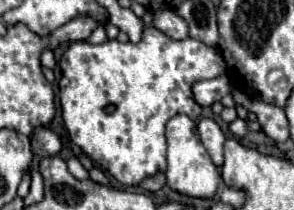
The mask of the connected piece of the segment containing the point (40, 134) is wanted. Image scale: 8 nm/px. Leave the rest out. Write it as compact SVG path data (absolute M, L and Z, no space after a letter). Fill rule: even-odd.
M48 127L36 129L36 131L32 133L30 141L32 141L32 151L34 151L36 155L40 155L40 157L52 157L52 155L60 153L60 149L62 149L60 137L58 137L54 131L50 131Z

